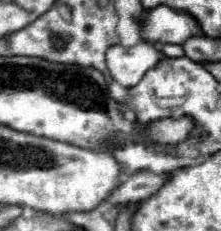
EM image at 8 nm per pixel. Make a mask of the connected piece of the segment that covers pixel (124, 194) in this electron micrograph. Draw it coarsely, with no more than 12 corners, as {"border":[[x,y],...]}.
{"border":[[135,172],[107,198],[111,204],[141,202],[155,194],[155,180],[169,172]]}

